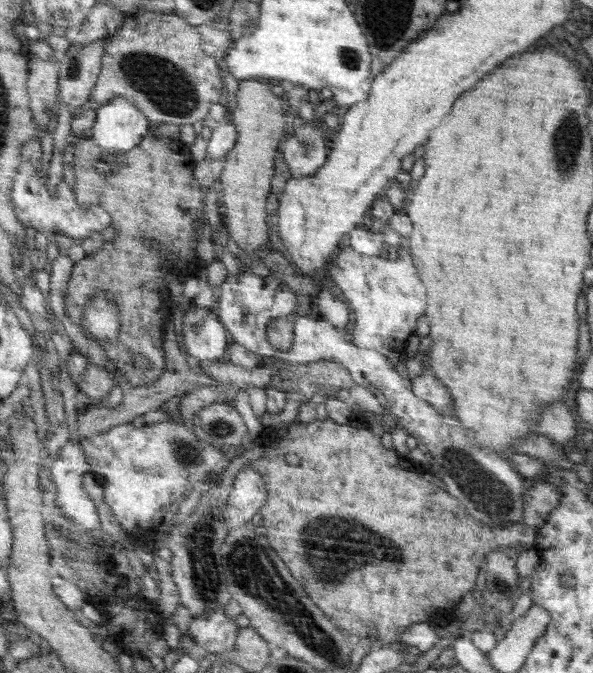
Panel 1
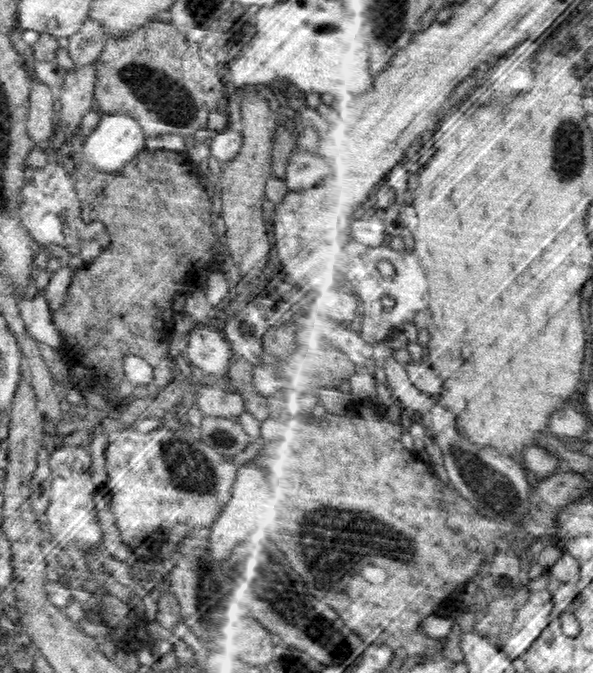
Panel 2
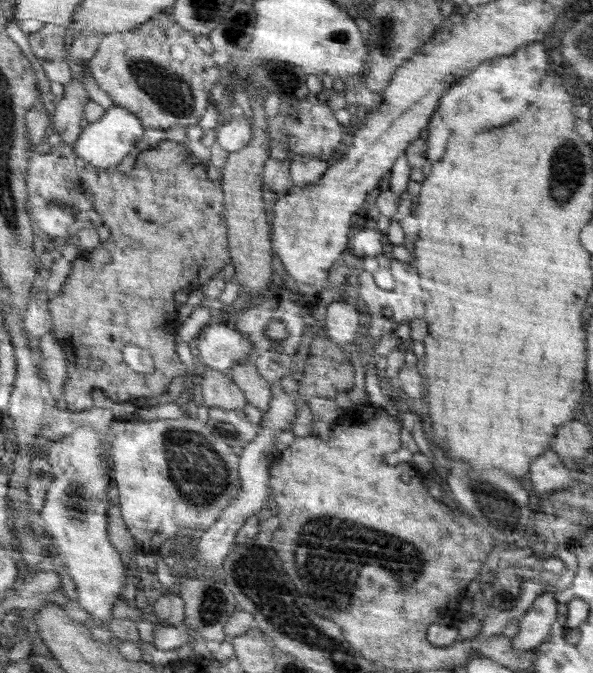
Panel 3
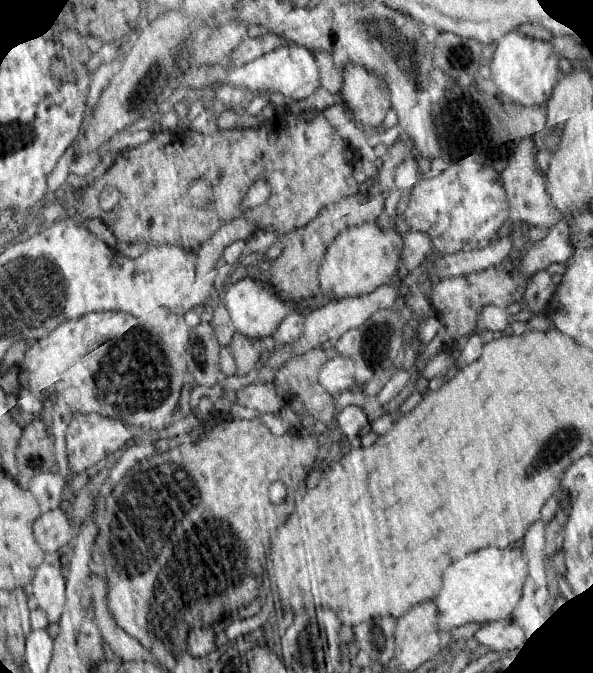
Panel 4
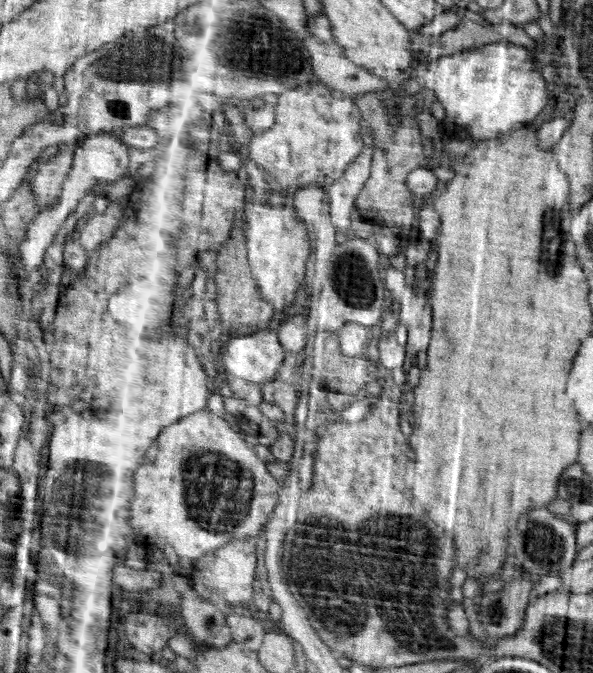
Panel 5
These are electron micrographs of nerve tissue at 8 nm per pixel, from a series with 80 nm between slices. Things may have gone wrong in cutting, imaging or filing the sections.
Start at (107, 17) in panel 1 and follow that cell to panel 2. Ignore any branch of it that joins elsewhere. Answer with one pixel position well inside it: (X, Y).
(84, 46)

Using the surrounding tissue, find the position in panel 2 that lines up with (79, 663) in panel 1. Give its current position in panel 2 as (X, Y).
(77, 672)

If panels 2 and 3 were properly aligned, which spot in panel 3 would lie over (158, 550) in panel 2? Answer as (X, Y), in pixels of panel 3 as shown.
(160, 541)

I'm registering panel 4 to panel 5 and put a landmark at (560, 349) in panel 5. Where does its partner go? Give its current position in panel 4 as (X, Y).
(469, 538)

